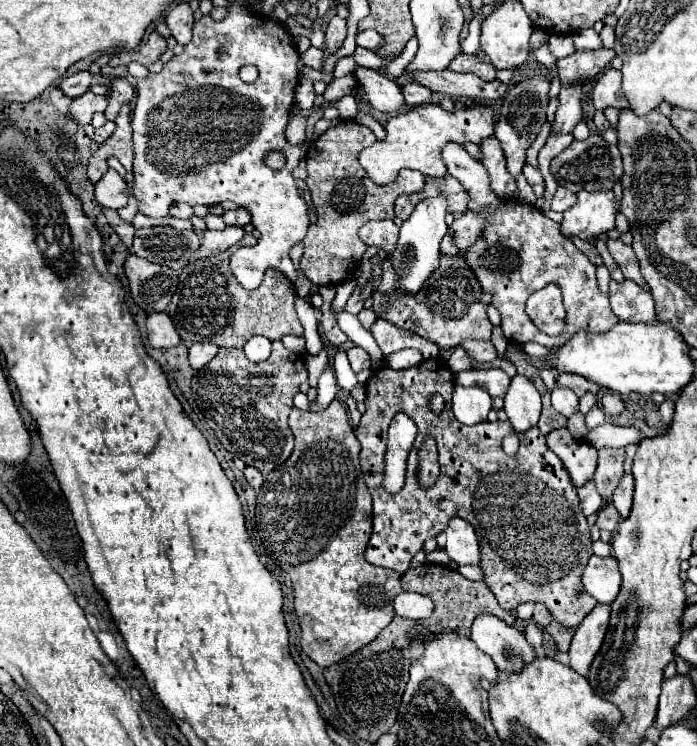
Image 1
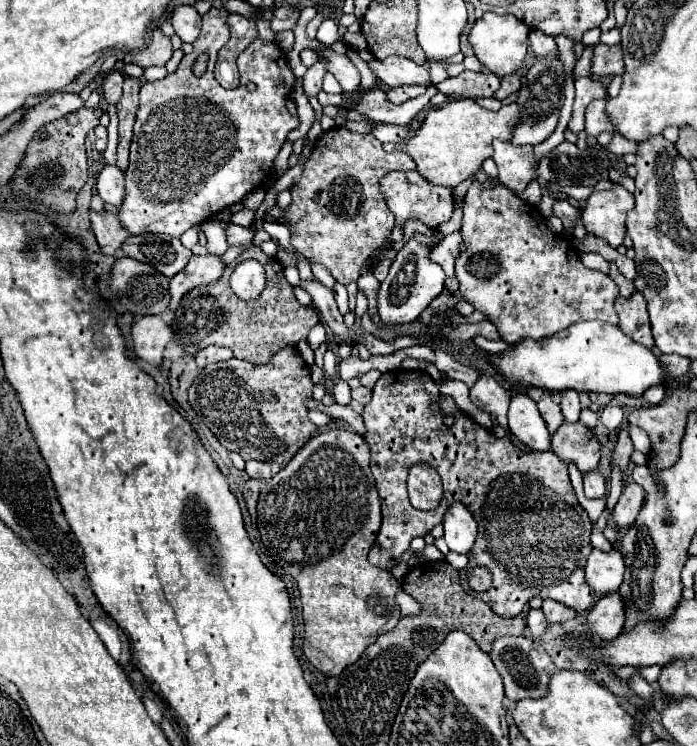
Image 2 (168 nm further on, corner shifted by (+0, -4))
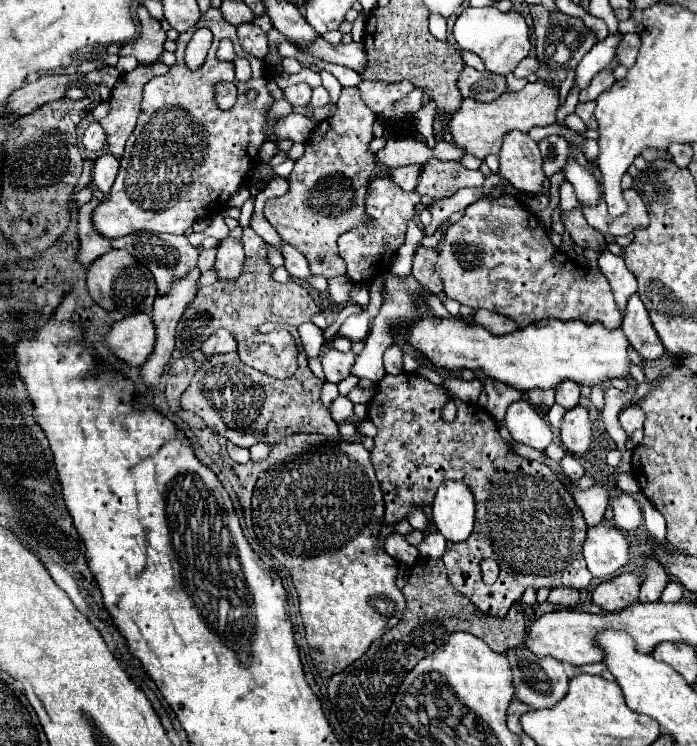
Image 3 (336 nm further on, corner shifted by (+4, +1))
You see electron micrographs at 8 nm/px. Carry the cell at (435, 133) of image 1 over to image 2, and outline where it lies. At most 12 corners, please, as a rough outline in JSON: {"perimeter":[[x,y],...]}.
{"perimeter":[[475,99],[431,109],[407,153],[457,187],[509,141],[523,105]]}

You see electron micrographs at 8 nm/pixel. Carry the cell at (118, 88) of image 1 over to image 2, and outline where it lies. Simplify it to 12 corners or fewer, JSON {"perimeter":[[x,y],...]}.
{"perimeter":[[111,71],[103,85],[107,103],[121,99],[123,75]]}

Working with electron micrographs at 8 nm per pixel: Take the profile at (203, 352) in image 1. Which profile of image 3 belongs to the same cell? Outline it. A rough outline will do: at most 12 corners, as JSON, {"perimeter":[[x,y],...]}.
{"perimeter":[[227,330],[203,342],[205,356],[235,352],[237,344]]}

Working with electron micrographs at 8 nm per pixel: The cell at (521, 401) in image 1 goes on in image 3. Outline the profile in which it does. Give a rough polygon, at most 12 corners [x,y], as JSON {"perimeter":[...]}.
{"perimeter":[[527,400],[507,408],[513,440],[535,450],[551,444],[551,428]]}

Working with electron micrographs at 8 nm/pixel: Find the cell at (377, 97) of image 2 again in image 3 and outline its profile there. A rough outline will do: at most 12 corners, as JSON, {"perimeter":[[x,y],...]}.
{"perimeter":[[359,88],[319,122],[265,218],[315,276],[373,224],[375,114]]}

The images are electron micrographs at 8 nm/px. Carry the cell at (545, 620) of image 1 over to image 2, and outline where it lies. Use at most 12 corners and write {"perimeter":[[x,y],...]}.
{"perimeter":[[543,601],[549,623],[563,623],[575,617],[575,609],[553,601]]}

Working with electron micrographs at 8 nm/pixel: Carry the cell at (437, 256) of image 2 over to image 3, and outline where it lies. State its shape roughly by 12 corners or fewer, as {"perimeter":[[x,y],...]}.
{"perimeter":[[419,246],[413,276],[433,294],[443,290],[437,248]]}

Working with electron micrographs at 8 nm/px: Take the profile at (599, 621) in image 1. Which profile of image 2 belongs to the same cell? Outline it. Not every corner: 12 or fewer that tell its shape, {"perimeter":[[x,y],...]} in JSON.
{"perimeter":[[619,593],[601,597],[587,615],[601,641],[615,639],[623,629]]}

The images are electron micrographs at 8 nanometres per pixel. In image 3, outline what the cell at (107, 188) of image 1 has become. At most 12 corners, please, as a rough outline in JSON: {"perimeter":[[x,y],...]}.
{"perimeter":[[101,154],[93,166],[93,182],[105,196],[111,192],[119,158]]}

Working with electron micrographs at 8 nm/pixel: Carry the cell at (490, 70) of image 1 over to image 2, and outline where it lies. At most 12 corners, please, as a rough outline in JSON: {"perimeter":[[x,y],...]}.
{"perimeter":[[463,71],[437,85],[453,97],[493,97],[499,77]]}

